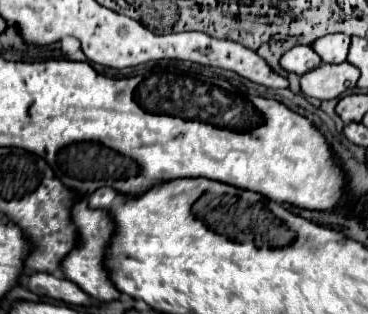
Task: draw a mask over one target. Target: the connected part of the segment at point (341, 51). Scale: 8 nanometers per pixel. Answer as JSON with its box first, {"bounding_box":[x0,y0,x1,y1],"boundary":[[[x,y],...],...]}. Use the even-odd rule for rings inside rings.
{"bounding_box":[311,34,349,64],"boundary":[[[329,34],[329,36],[319,38],[311,46],[321,56],[323,62],[339,64],[339,62],[345,62],[345,58],[347,58],[349,36],[345,36],[345,34]]]}

